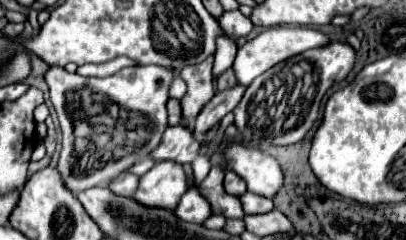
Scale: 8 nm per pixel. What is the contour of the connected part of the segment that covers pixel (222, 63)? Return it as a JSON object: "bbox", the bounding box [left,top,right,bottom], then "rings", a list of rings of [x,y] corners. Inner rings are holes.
{"bbox":[213,35,237,77],"rings":[[[221,35],[215,39],[217,43],[217,51],[215,51],[215,65],[213,65],[213,75],[217,77],[219,73],[223,73],[225,69],[229,69],[235,61],[237,55],[237,43],[233,37]]]}

